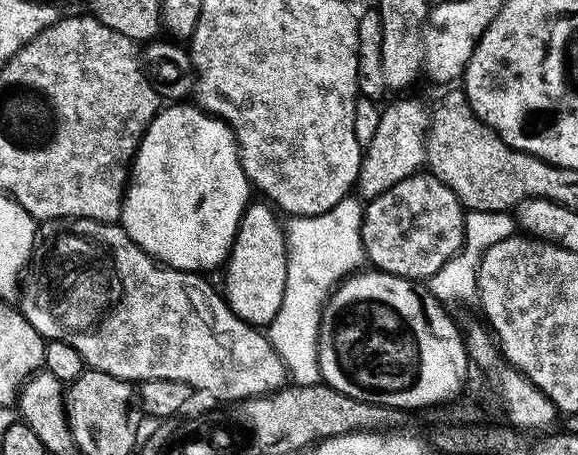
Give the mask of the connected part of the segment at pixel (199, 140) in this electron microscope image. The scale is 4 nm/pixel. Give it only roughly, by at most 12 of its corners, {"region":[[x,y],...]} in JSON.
{"region":[[167,105],[121,226],[176,271],[224,262],[252,202],[222,119]]}

